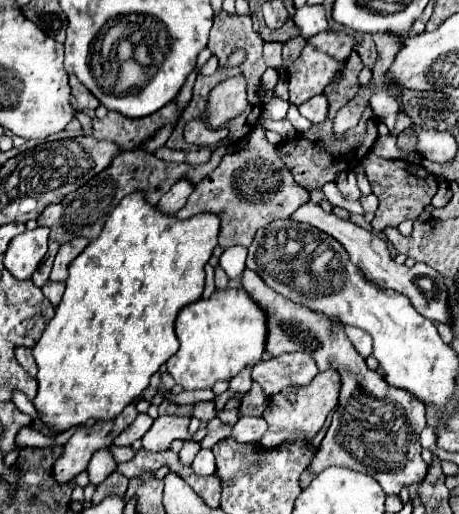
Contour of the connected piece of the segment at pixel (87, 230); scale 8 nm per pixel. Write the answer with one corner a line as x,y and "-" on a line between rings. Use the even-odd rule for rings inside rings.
221,144
219,148
213,150
209,162
205,164
177,164
177,162
165,162
159,160
155,154
145,152
145,150
133,150
133,152
119,152
113,158
111,168
105,168
103,172
99,172
93,180
89,180
87,184
83,184
79,190
71,192
63,202
59,204
49,204
43,214
37,218
39,226
47,226
51,230
51,240
65,244
77,236
85,236
89,240
97,238
101,234
101,228
109,216
109,212
133,190
141,190
147,200
151,204
157,204
159,198
181,178
187,178
191,184
197,184
203,180
205,174
209,174
211,170
215,170
215,166
221,162
221,158
225,154
233,152
231,144

